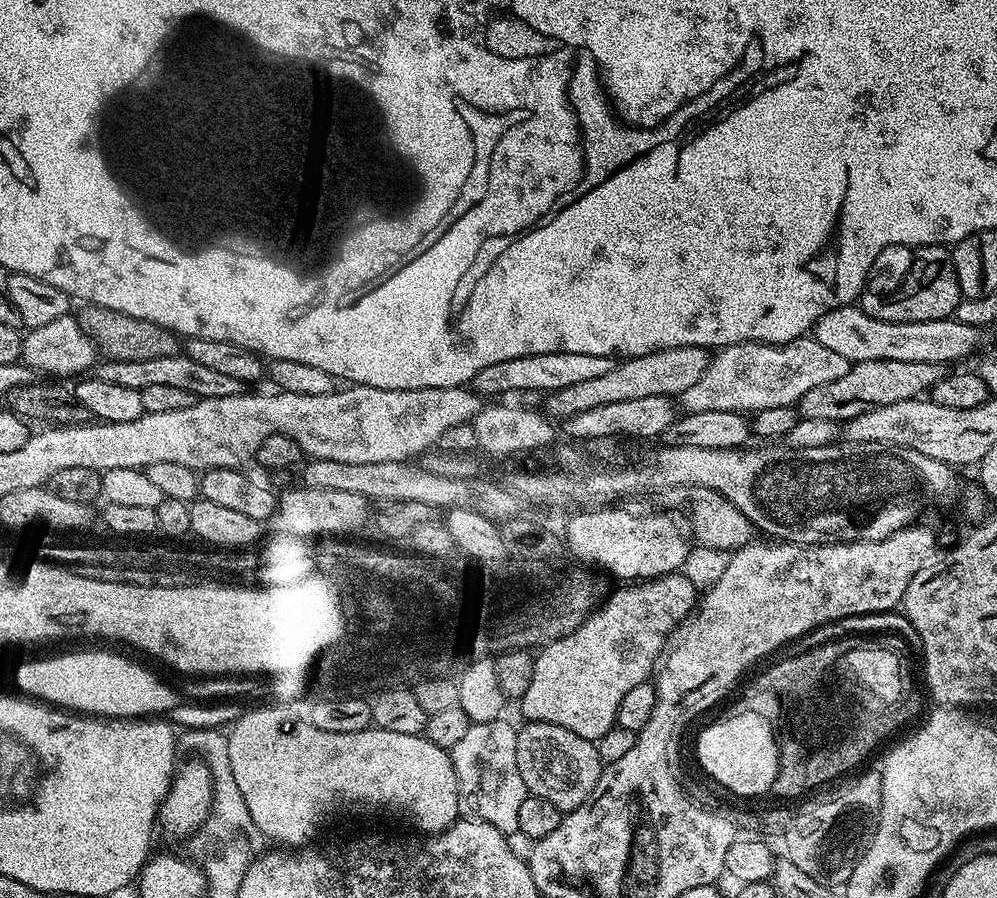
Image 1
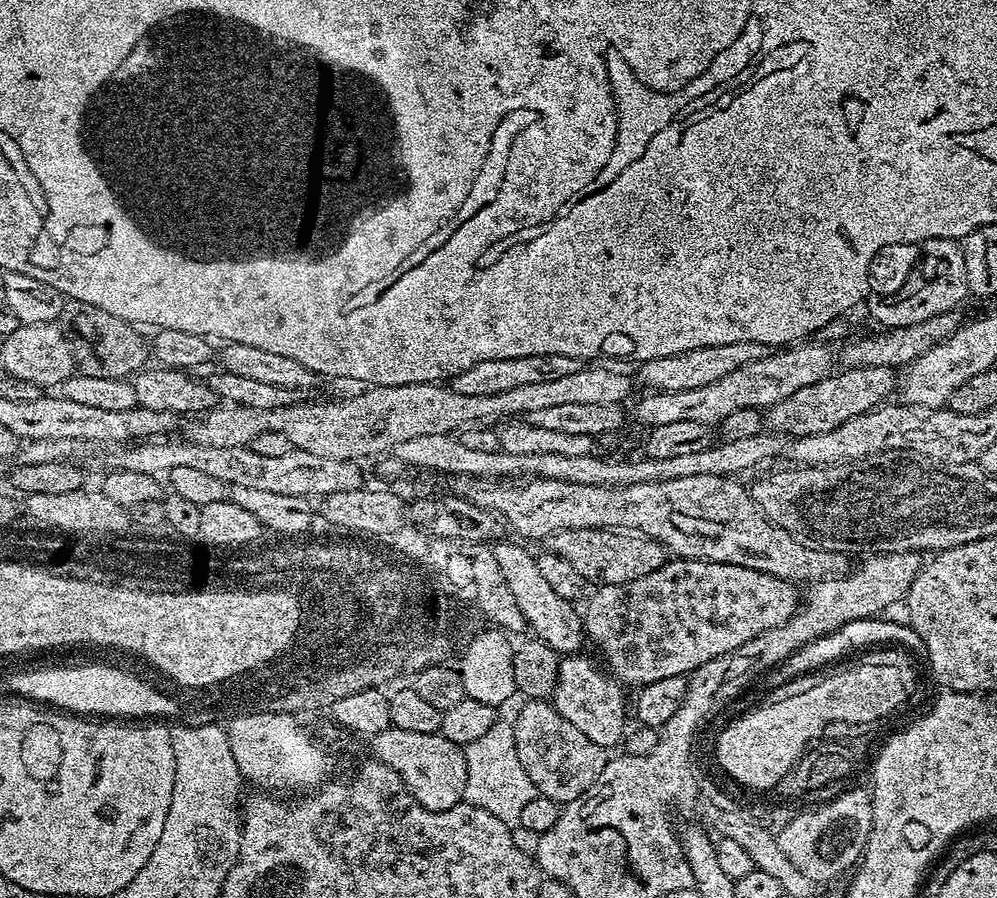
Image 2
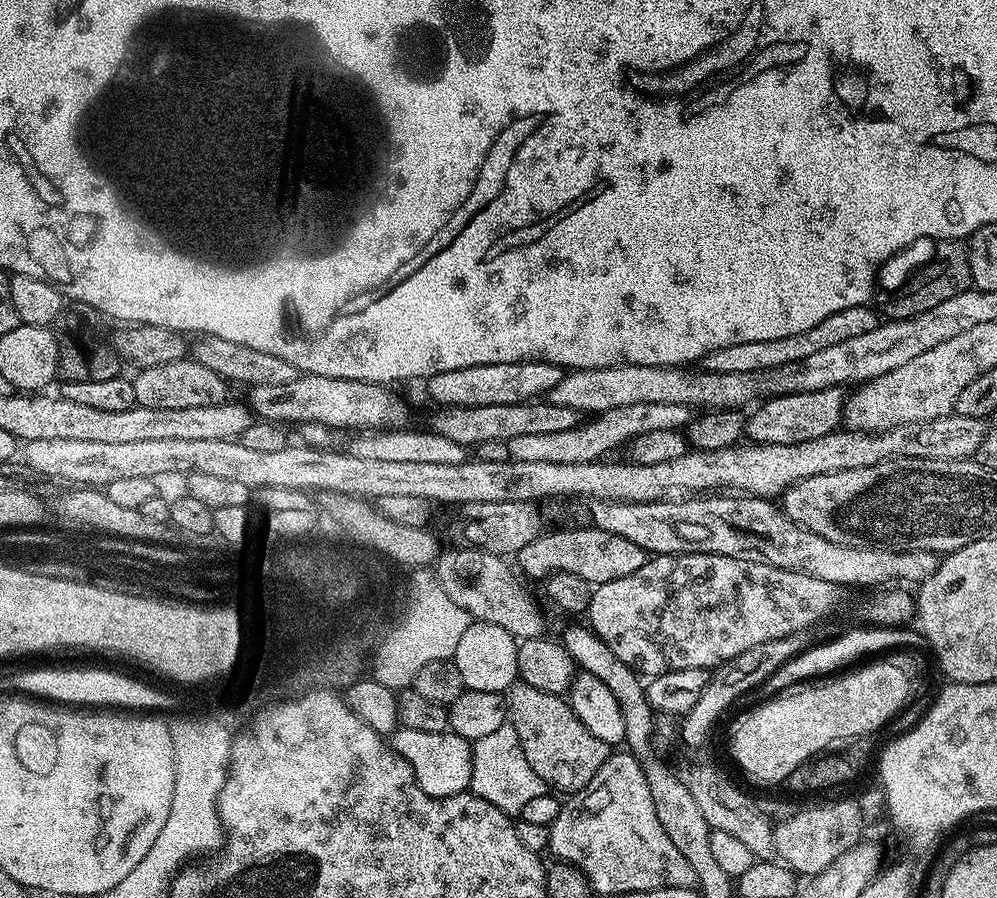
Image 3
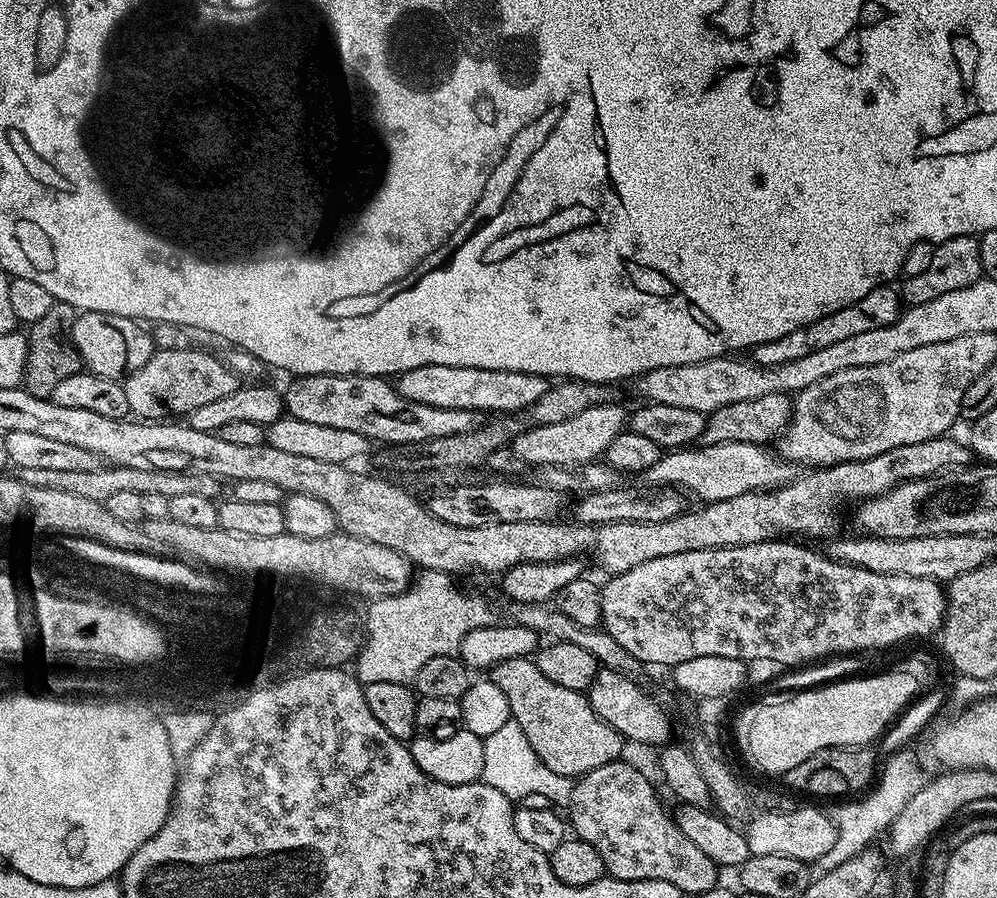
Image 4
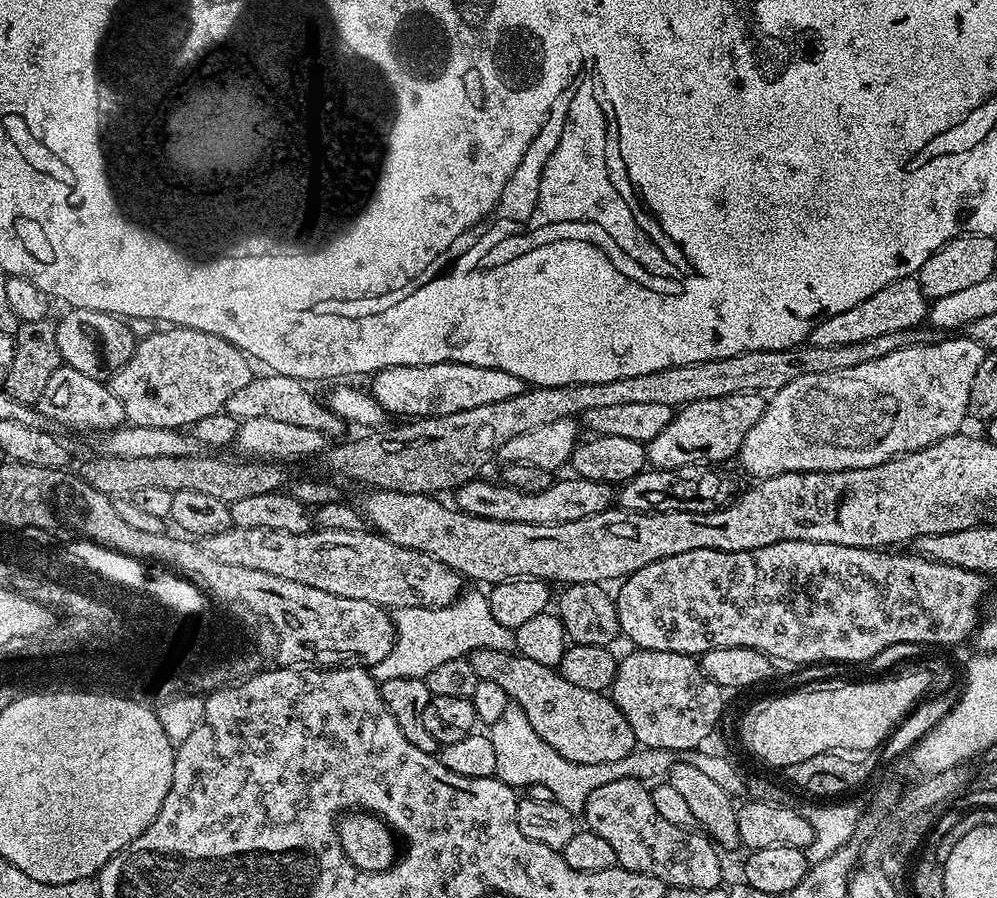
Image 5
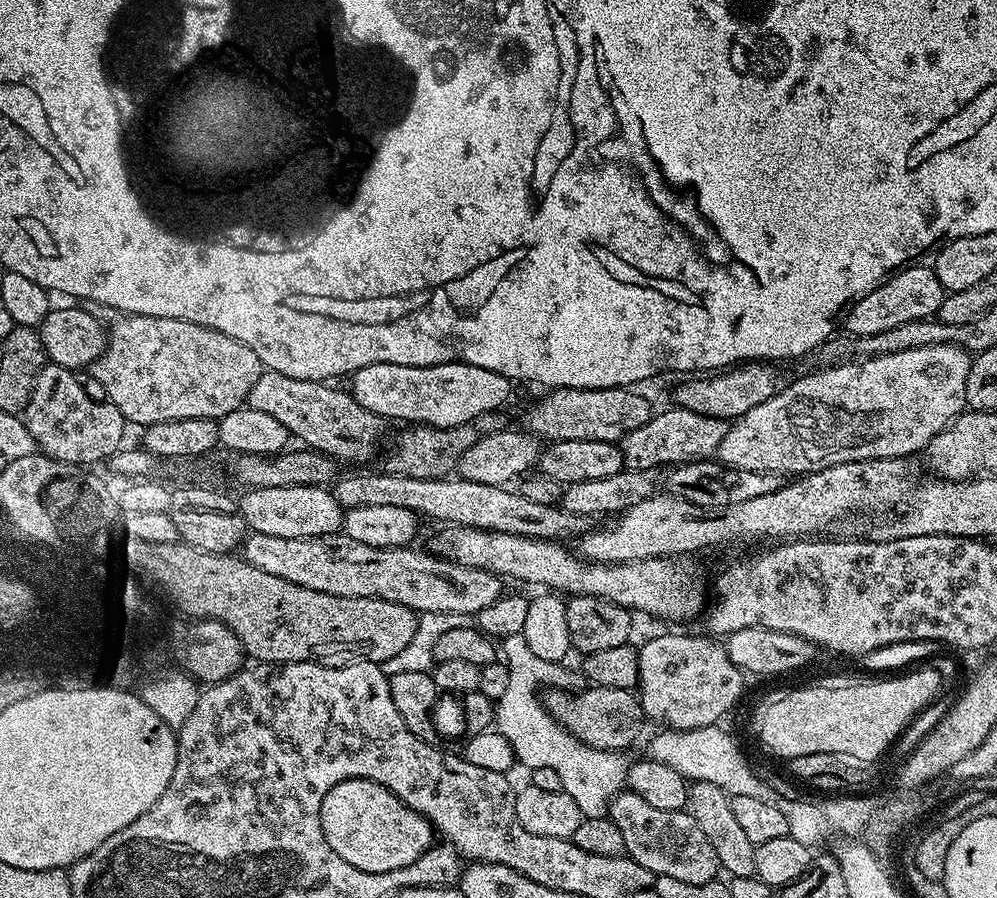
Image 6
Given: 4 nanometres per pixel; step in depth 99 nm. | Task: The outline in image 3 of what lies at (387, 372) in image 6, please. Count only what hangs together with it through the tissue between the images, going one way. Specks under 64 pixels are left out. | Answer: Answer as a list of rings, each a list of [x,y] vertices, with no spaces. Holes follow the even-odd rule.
[[[523,360],[522,362],[498,362],[497,364],[483,364],[482,366],[466,366],[458,370],[446,370],[427,377],[428,392],[440,406],[503,406],[513,402],[526,402],[547,397],[558,382],[566,375],[565,369],[550,362],[541,360]]]

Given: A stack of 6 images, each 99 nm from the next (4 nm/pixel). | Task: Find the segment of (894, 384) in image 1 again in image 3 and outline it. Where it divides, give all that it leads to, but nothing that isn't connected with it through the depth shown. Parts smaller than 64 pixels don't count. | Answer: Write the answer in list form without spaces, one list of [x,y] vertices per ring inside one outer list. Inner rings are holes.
[[[827,388],[821,392],[795,392],[774,396],[757,403],[744,420],[743,435],[754,444],[790,446],[814,438],[822,438],[835,431],[842,418],[845,395],[840,388]]]

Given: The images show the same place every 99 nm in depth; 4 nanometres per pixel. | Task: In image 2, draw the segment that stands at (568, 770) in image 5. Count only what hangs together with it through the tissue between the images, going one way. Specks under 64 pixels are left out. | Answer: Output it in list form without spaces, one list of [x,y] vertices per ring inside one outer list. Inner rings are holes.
[[[498,722],[482,734],[474,742],[464,748],[466,758],[466,786],[464,800],[478,806],[482,810],[490,810],[494,818],[502,818],[509,826],[515,826],[525,819],[524,811],[538,793],[534,782],[530,782],[530,774],[518,762],[518,750],[514,746],[514,730],[512,724]]]

